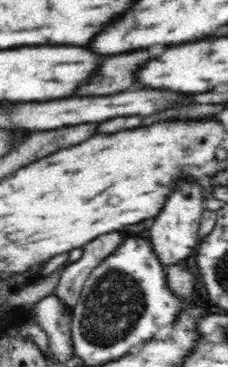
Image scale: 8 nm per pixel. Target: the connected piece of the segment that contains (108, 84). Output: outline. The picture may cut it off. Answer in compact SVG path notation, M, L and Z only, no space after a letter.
M127 53L121 57L103 57L97 75L81 85L75 95L91 97L91 95L111 95L133 87L133 73L137 73L137 65L151 59L151 53Z

